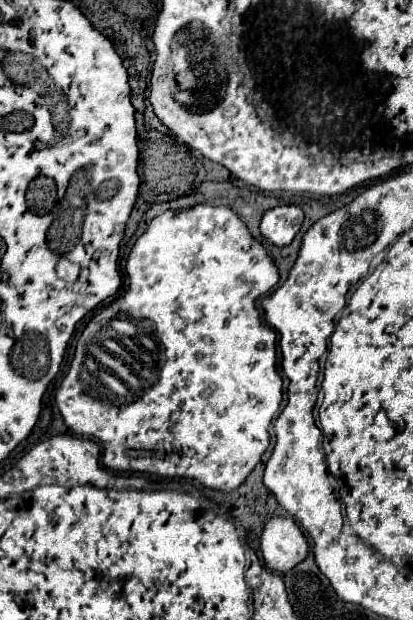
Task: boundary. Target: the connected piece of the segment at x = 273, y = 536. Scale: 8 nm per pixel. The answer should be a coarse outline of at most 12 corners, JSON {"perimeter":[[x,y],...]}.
{"perimeter":[[270,518],[262,554],[274,572],[294,570],[310,544],[292,518]]}

